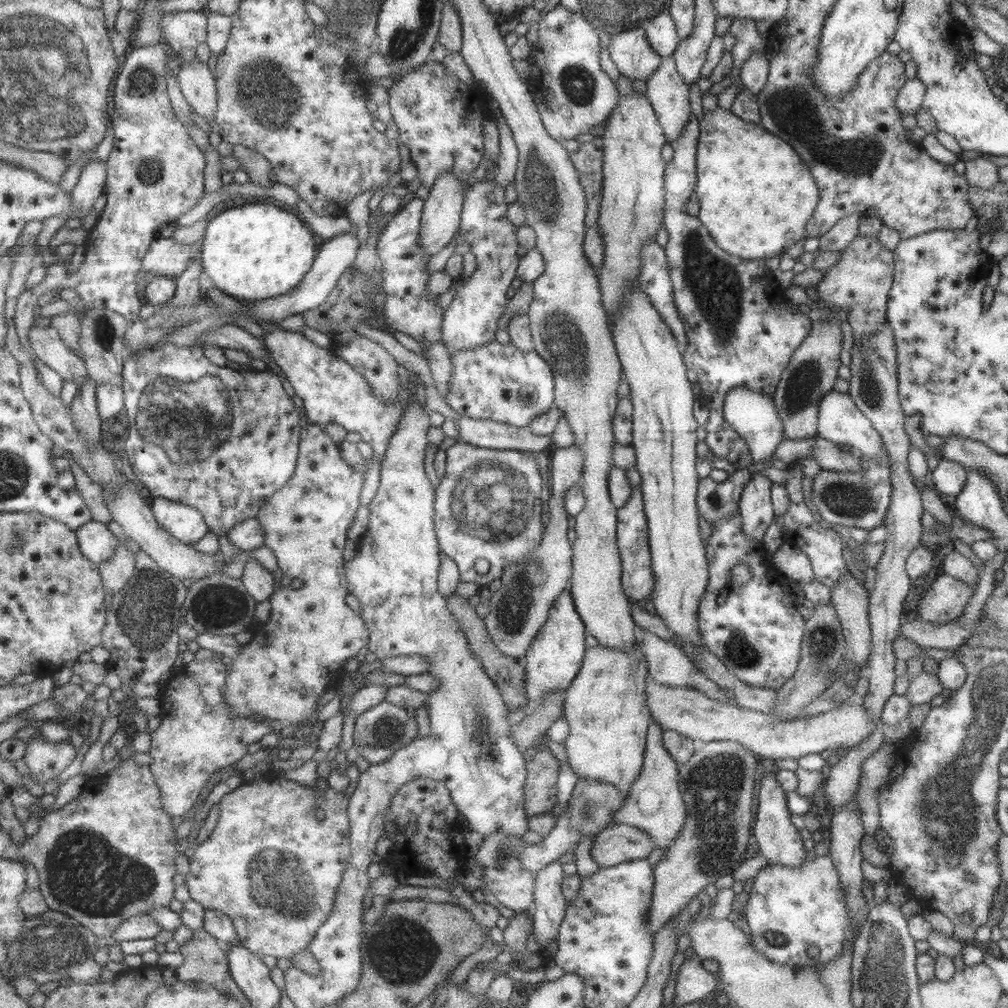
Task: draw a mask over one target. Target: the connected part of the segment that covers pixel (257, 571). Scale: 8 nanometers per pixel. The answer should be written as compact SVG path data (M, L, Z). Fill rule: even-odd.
M248 559L245 563L241 579L257 603L270 601L275 593L276 583L273 574L255 559Z

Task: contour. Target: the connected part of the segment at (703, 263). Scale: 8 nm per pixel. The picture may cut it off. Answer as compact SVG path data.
M691 113L679 138L670 142L673 156L666 161L663 181L663 225L668 236L664 253L673 289L673 303L688 339L686 348L682 350L682 360L686 369L697 375L696 381L700 387L697 400L709 409L707 422L703 425L706 430L704 442L711 451L711 456L725 459L735 470L745 469L751 465L749 450L745 440L723 418L725 396L736 387L772 396L793 352L803 343L812 326L807 314L802 314L797 306L786 302L784 289L773 280L772 270L765 267L763 259L745 260L722 251L713 243L713 237L698 218L686 212L688 196L694 192L696 185L695 155L698 137L698 120Z

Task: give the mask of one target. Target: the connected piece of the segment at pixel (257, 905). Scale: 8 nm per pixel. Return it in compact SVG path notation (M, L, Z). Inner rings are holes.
M279 775L271 776L267 780L244 782L239 788L227 794L219 803L219 819L210 837L198 845L194 855L190 859L190 871L186 874L186 885L189 889L190 898L201 902L206 909L220 910L233 919L241 944L248 950L256 953L261 958L271 956L276 959L286 958L292 960L295 956L309 951L309 946L316 939L320 928L327 922L336 906L337 895L340 894L340 885L343 884L345 870L348 868L349 860L352 859L352 833L351 822L348 814L350 798L344 792L337 792L335 788L328 787L319 790L317 786L307 786L297 782L281 778ZM315 804L325 812L326 819L323 821L315 814Z

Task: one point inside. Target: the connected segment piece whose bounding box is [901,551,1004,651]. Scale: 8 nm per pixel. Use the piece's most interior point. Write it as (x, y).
(944, 636)

